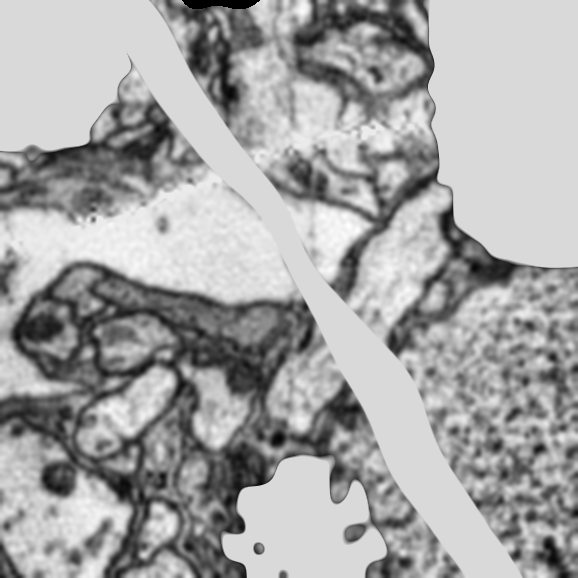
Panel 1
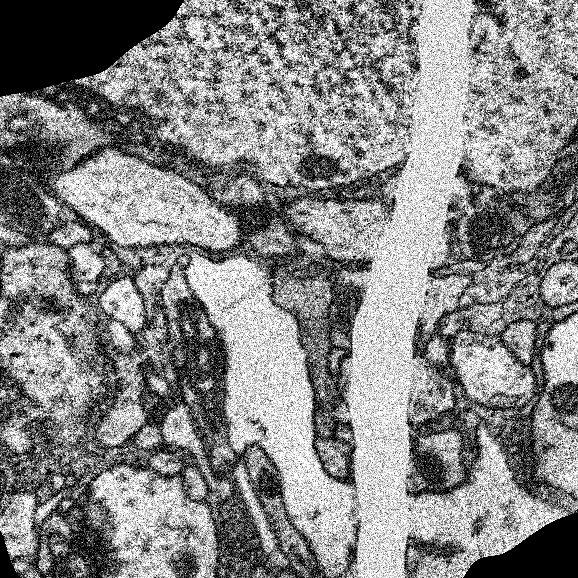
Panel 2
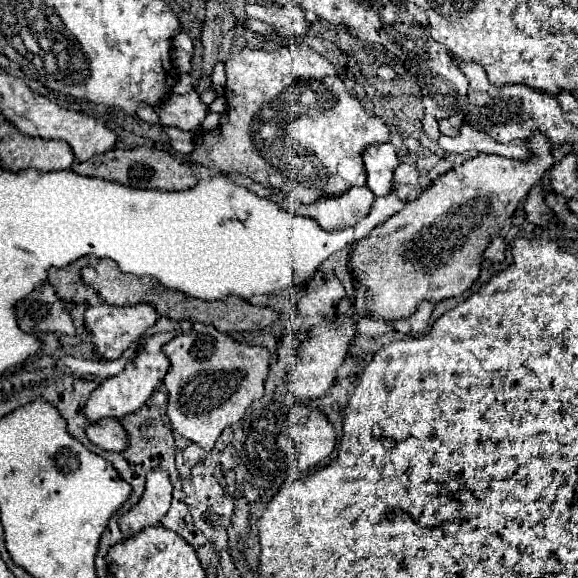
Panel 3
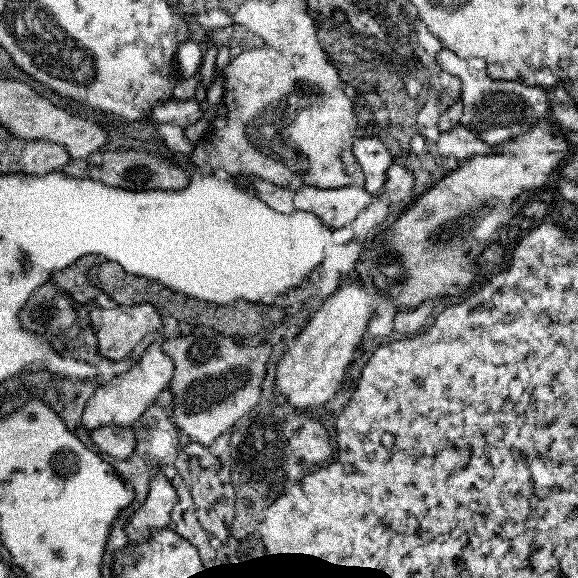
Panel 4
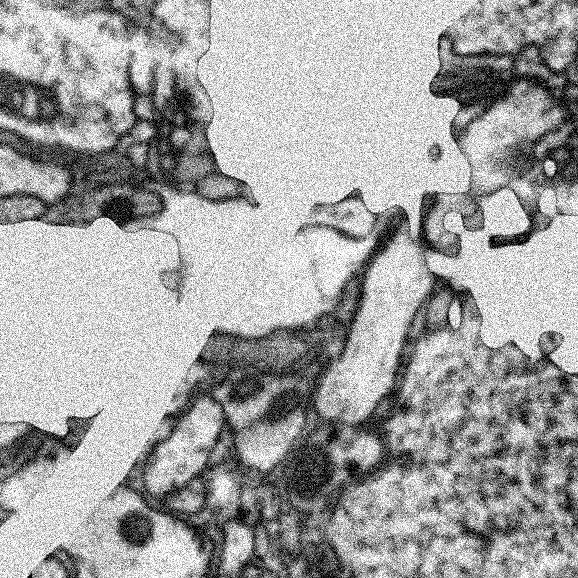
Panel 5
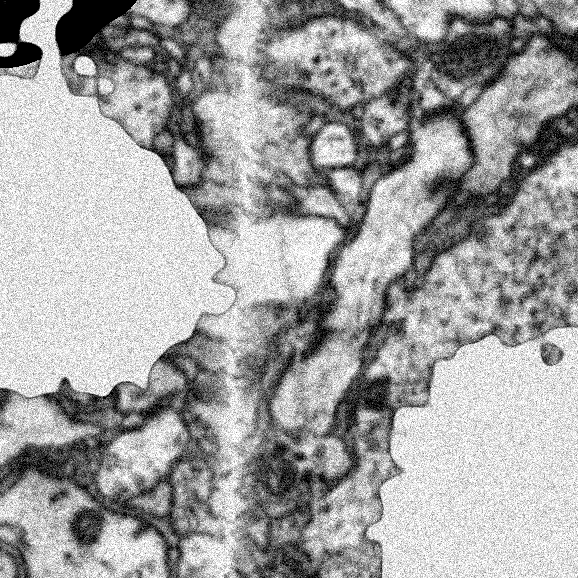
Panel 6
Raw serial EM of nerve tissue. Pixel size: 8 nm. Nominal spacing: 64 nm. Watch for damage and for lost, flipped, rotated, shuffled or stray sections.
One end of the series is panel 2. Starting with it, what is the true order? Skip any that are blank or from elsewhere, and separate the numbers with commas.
2, 6, 1, 5, 4, 3

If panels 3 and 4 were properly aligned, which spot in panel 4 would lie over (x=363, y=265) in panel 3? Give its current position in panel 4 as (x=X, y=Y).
(x=363, y=265)

